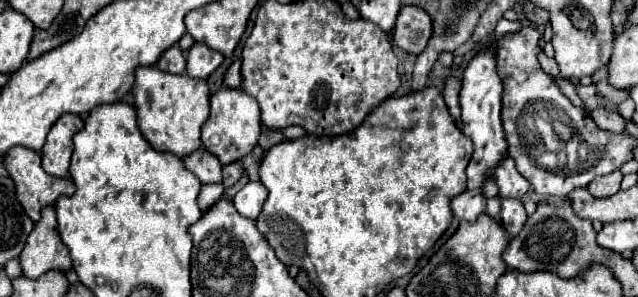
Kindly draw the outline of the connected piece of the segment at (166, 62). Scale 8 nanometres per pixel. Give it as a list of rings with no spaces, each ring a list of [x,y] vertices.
[[[175,44],[171,46],[157,62],[157,68],[163,70],[163,72],[169,72],[169,74],[185,74],[185,52]]]

